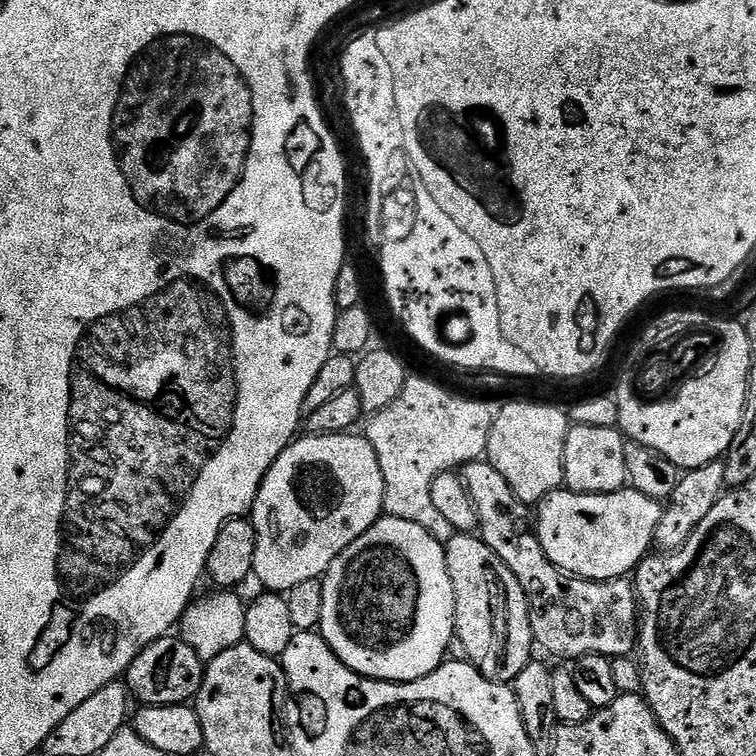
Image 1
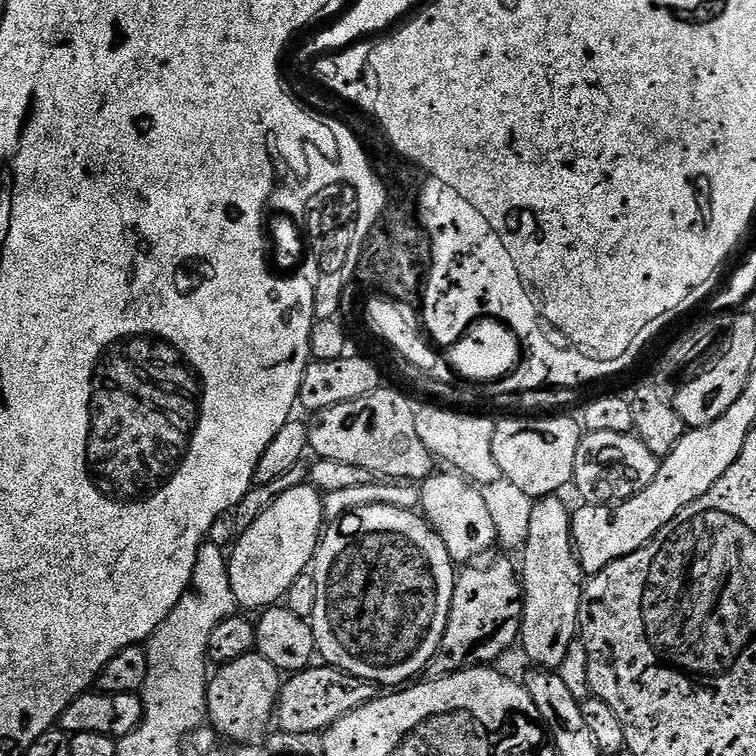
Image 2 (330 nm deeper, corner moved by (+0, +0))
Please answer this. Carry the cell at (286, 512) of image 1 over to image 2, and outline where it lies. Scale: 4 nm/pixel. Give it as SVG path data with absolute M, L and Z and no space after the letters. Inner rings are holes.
M311 483L296 484L284 493L277 495L271 506L264 510L260 517L246 530L239 533L234 547L228 556L228 573L230 586L234 590L234 598L241 609L256 608L263 610L283 601L288 595L290 586L294 586L294 578L309 571L320 546L320 537L326 528L324 518L324 496Z

